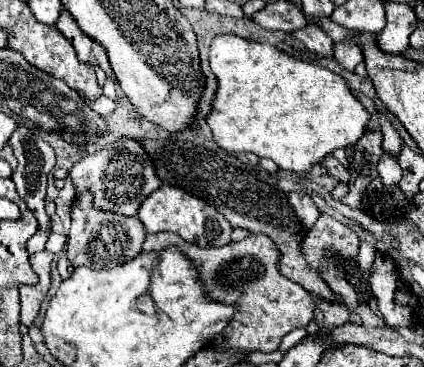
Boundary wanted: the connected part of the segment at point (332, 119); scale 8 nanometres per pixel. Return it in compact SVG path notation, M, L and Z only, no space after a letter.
M219 35L211 43L209 67L217 77L217 91L205 121L213 133L213 141L225 151L255 153L257 157L269 157L283 171L305 173L331 151L355 145L363 131L367 131L369 113L343 77L325 67L295 59L273 45L253 43L237 35Z

